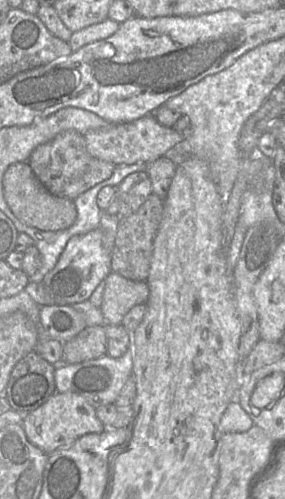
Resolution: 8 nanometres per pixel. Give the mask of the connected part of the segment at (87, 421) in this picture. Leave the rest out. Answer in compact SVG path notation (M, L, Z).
M55 392L44 404L25 414L22 425L28 440L46 454L70 446L85 434L105 430L105 425L96 415L96 408L75 392Z

